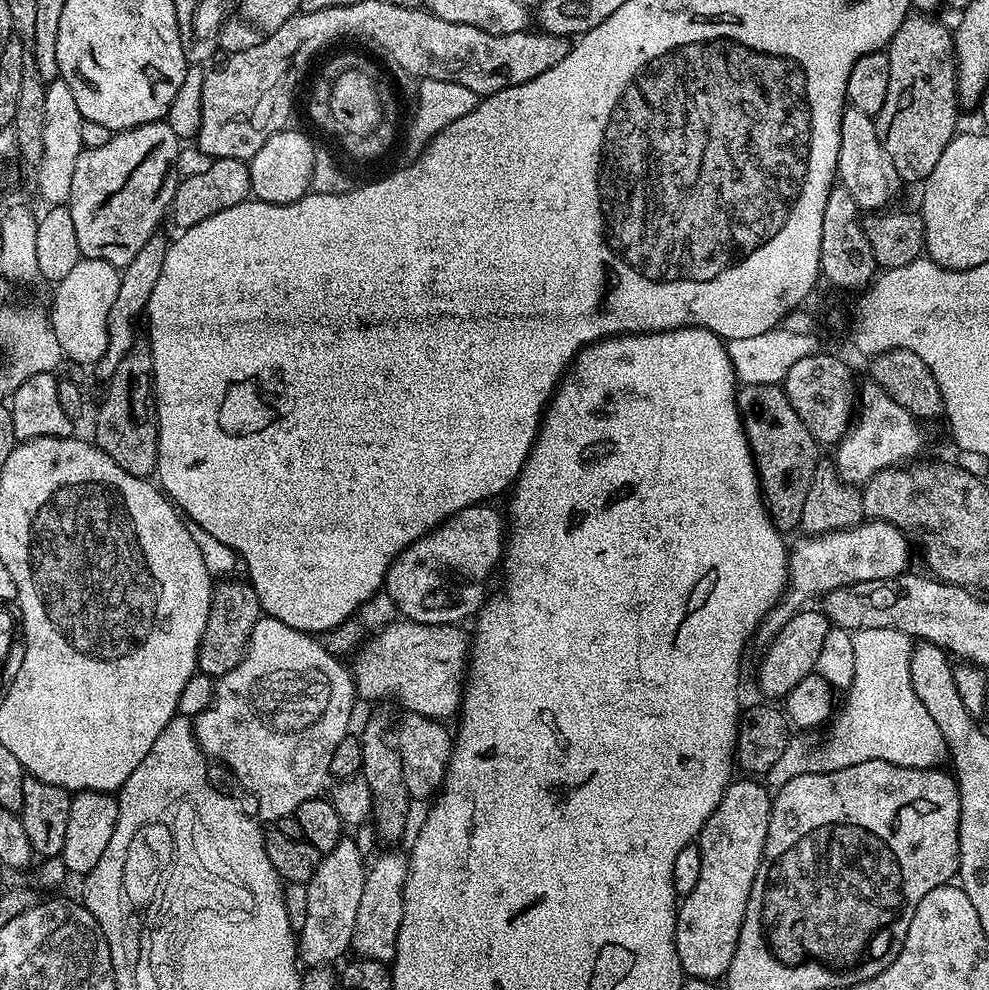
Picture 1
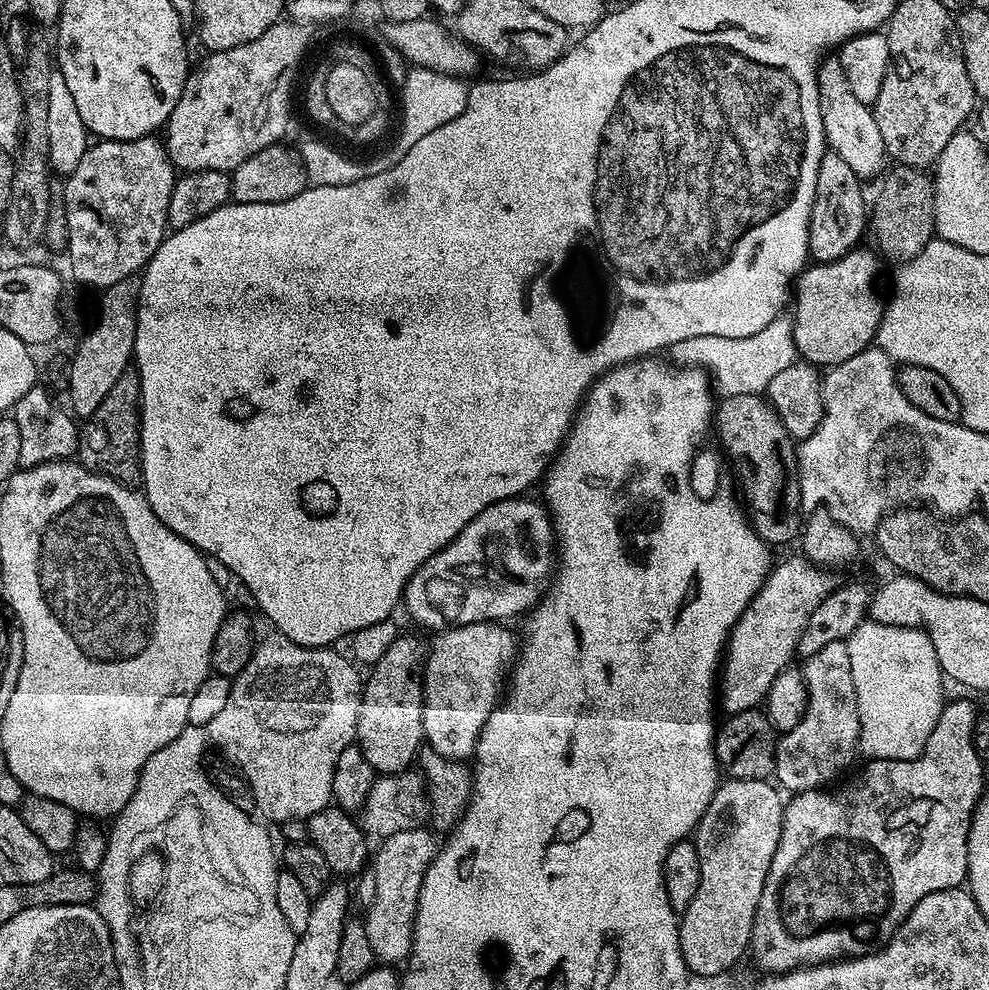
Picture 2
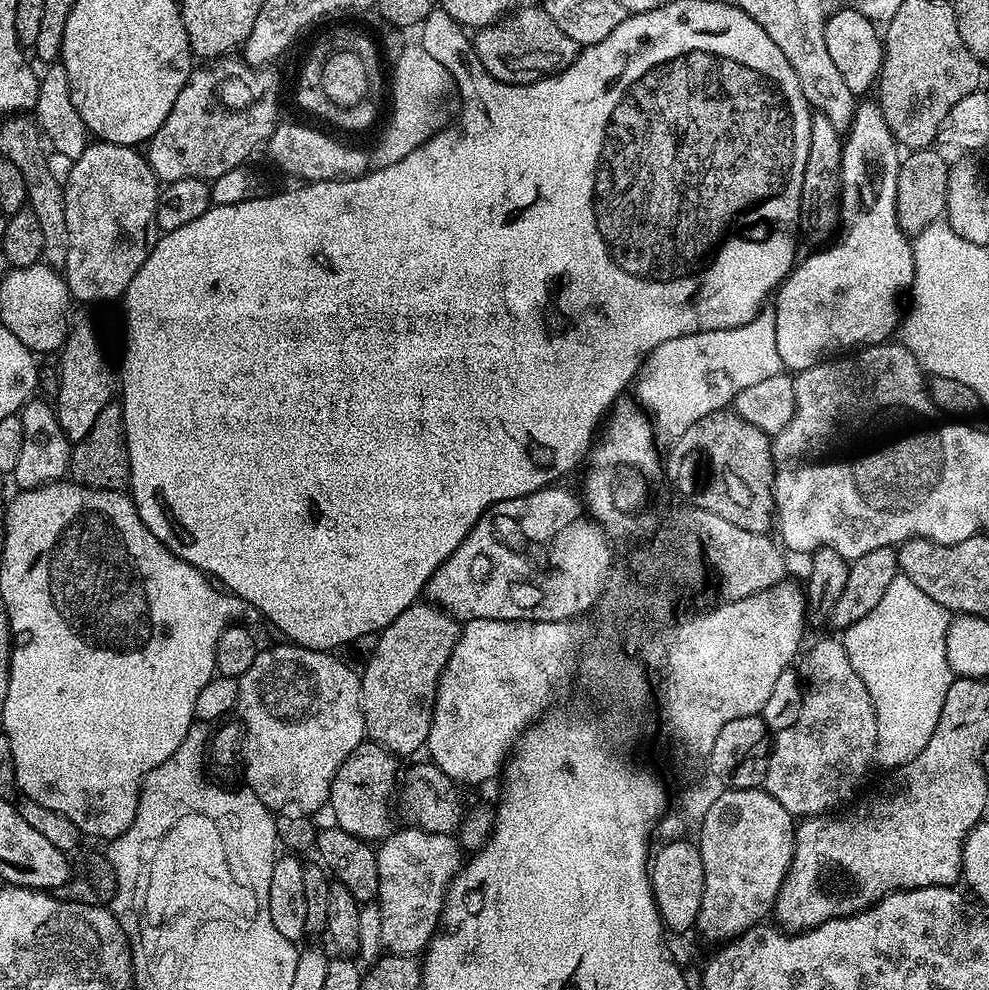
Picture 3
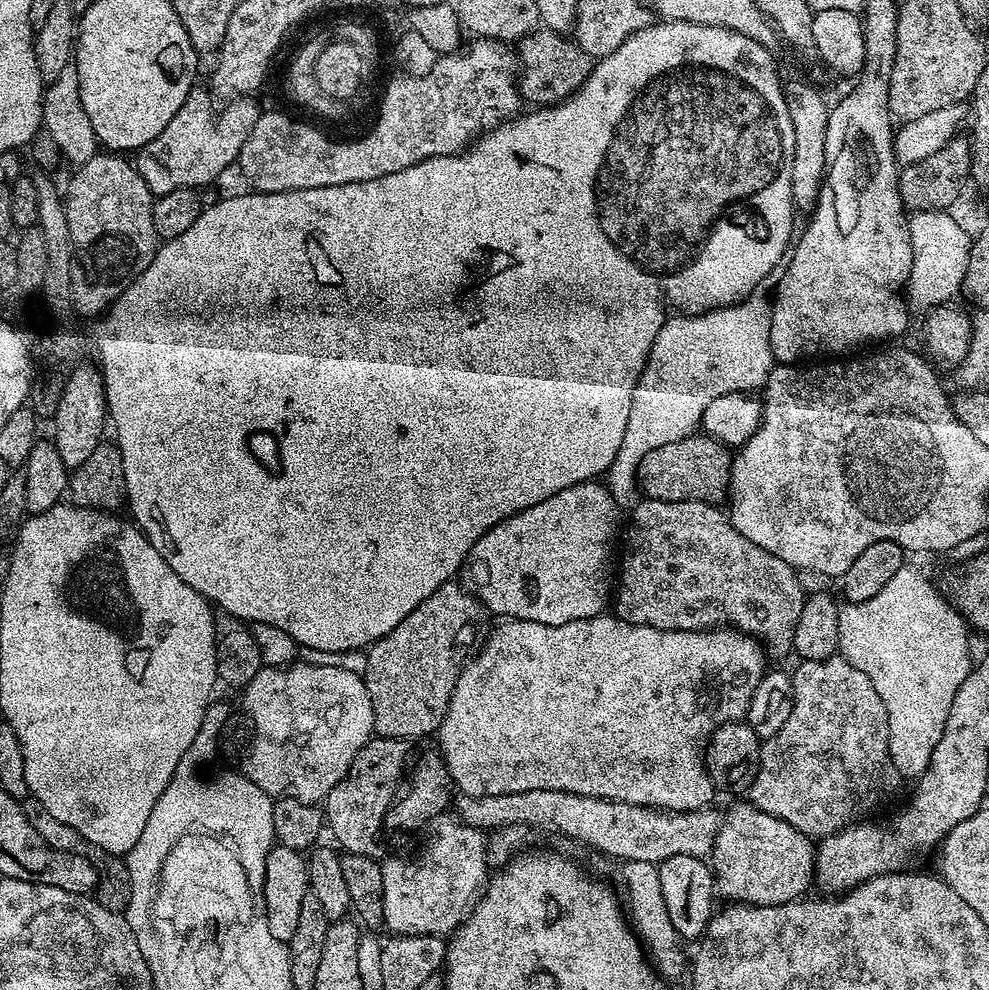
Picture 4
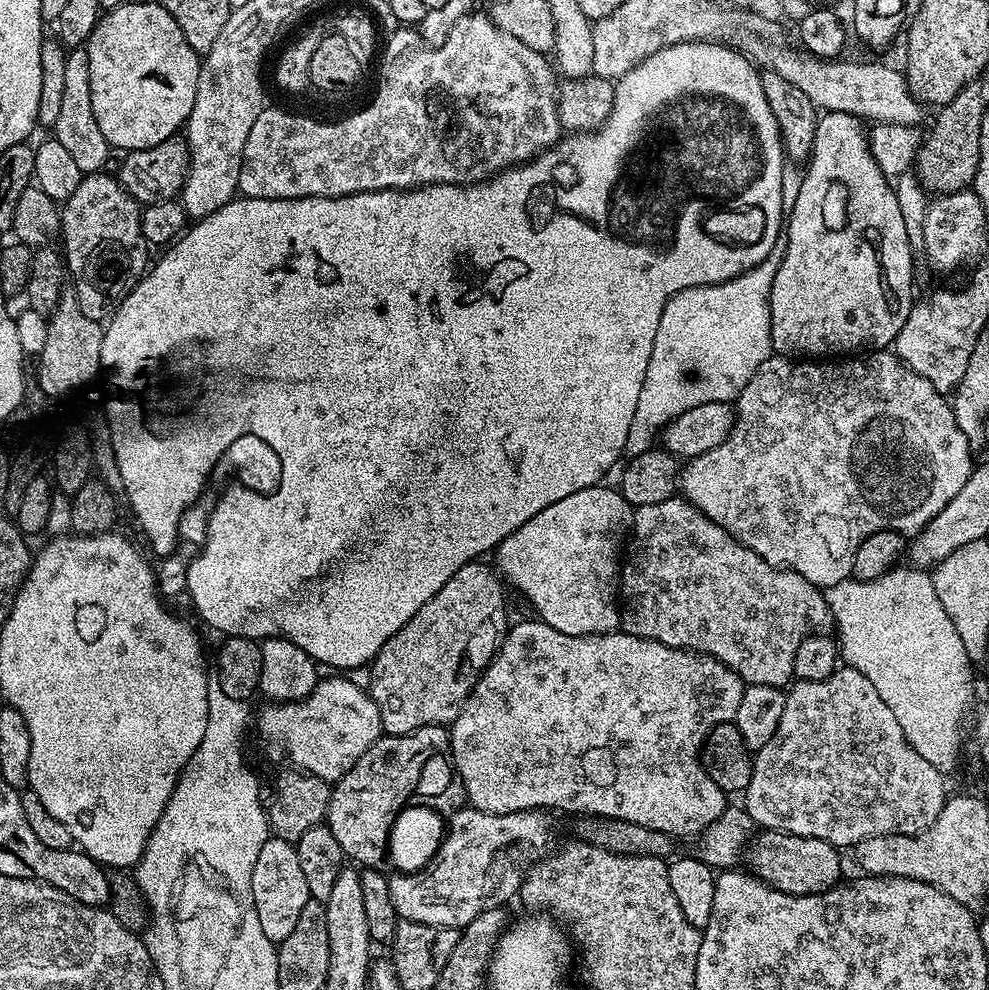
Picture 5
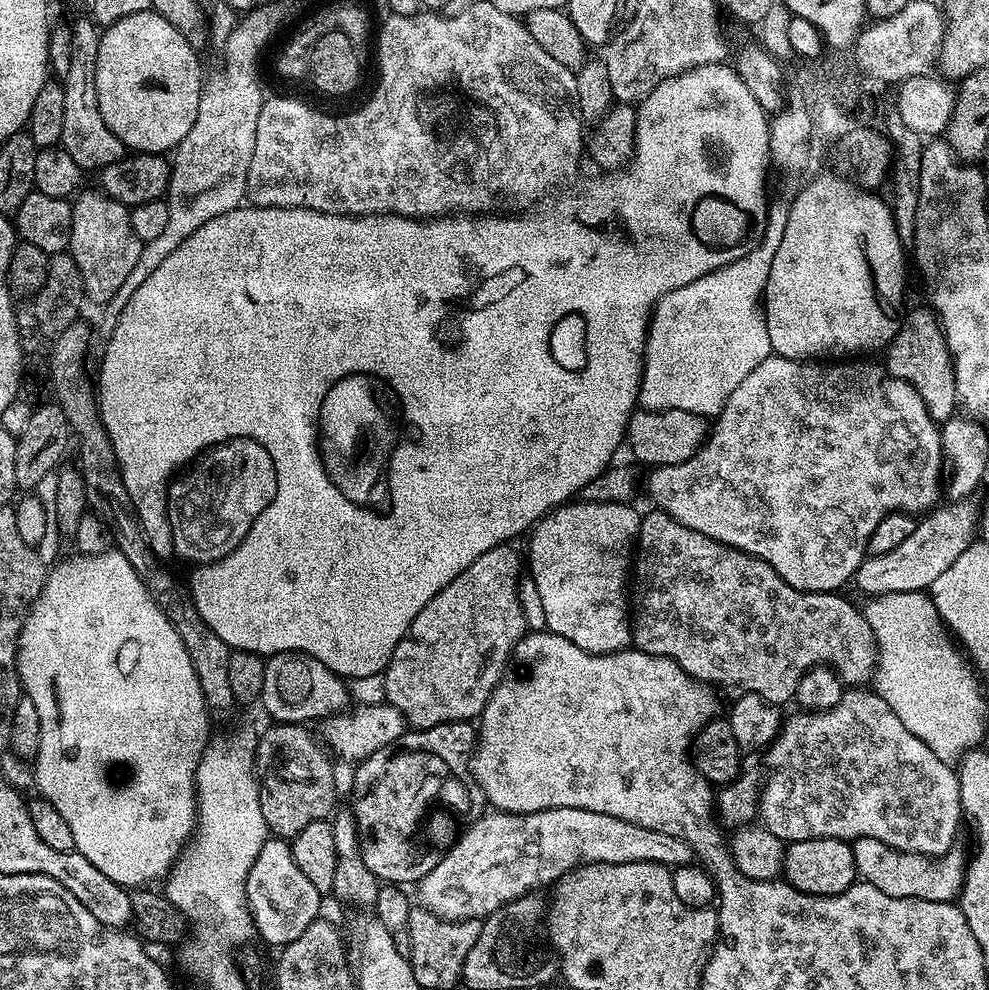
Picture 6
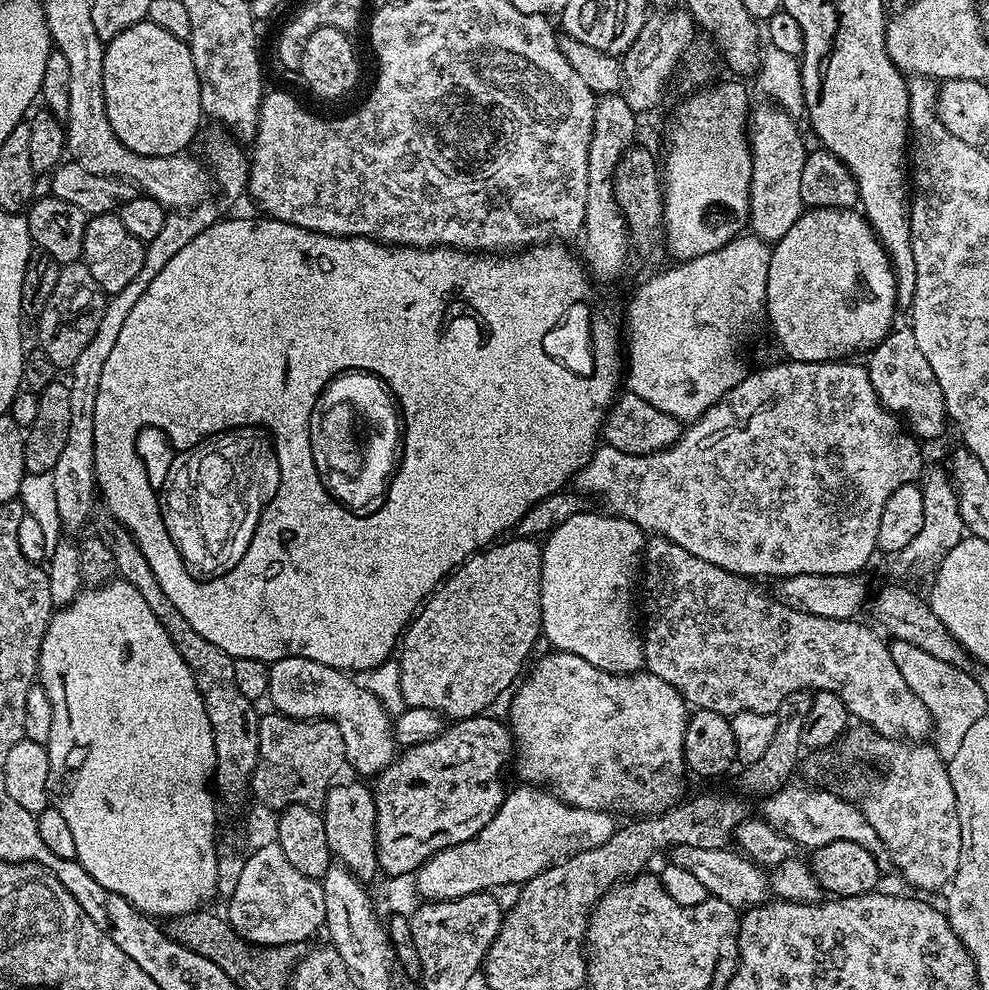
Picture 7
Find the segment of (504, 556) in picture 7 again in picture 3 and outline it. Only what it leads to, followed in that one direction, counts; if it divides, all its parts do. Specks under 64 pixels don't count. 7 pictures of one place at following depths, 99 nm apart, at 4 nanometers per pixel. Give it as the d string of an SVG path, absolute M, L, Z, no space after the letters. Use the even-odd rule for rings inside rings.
M417 602L402 610L402 614L390 626L379 633L375 641L376 649L368 660L360 677L360 701L364 715L364 730L367 739L381 744L385 750L403 758L416 752L428 743L428 735L432 729L434 706L436 705L436 687L440 681L442 670L454 650L460 637L461 625L455 616L448 615L442 608L431 602Z

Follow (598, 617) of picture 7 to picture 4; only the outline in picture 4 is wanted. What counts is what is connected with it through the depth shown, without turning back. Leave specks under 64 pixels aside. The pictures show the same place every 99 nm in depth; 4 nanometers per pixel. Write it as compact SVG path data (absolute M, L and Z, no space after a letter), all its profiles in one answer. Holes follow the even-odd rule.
M603 483L575 484L566 490L558 490L558 494L498 522L474 542L464 560L463 587L481 600L493 617L562 626L566 622L603 616L608 599L610 604L614 596L612 547L616 544L616 535L622 532L620 516L622 510L618 502L614 502Z

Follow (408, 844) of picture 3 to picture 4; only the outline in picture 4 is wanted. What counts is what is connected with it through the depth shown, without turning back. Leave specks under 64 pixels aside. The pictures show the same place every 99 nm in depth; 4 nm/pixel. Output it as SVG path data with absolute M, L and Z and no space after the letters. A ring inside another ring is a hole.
M456 814L448 815L438 815L427 823L428 841L421 846L417 856L412 856L409 860L404 856L392 856L381 863L384 928L390 930L389 933L397 936L447 937L464 923L464 919L476 909L476 903L484 895L490 879L488 840L485 833L468 825Z

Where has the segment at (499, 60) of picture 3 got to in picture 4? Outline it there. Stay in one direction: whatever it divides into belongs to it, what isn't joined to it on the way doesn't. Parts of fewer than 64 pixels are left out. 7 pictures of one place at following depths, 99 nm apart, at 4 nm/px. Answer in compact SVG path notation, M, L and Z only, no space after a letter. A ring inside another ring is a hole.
M539 27L535 32L519 41L518 52L518 87L521 97L533 100L533 105L547 106L559 104L584 85L592 73L593 57L580 49L575 39L567 35L551 32L549 28Z

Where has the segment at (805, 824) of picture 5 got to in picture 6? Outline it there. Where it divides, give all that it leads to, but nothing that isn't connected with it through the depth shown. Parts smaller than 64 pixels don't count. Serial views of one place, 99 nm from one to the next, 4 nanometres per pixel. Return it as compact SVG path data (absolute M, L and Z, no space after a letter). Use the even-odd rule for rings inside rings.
M864 690L845 691L844 697L834 706L825 712L805 712L797 711L797 716L792 716L783 721L780 734L772 741L767 749L766 755L772 764L772 773L767 773L760 789L760 806L758 809L758 820L762 827L774 834L783 842L793 840L810 840L818 836L829 836L835 840L856 840L860 836L869 836L886 846L890 846L899 852L909 852L910 854L920 854L922 856L941 856L951 850L957 843L956 831L962 828L962 813L960 811L960 777L957 769L951 764L942 762L942 758L934 755L934 750L922 742L922 738L914 738L906 726L902 726L902 721L898 719L898 714L886 706L886 702L875 690L860 692Z

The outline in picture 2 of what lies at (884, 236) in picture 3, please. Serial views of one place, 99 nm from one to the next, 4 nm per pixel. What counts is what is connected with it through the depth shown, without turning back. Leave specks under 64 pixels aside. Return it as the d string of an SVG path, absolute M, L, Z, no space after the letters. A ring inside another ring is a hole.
M861 246L846 253L829 264L813 263L805 267L794 284L794 304L796 309L790 313L794 346L801 361L817 366L831 366L846 362L846 358L854 358L862 350L866 350L875 341L876 331L884 317L885 301L880 300L880 292L876 289L876 271L880 264L876 261L875 251L867 252Z

